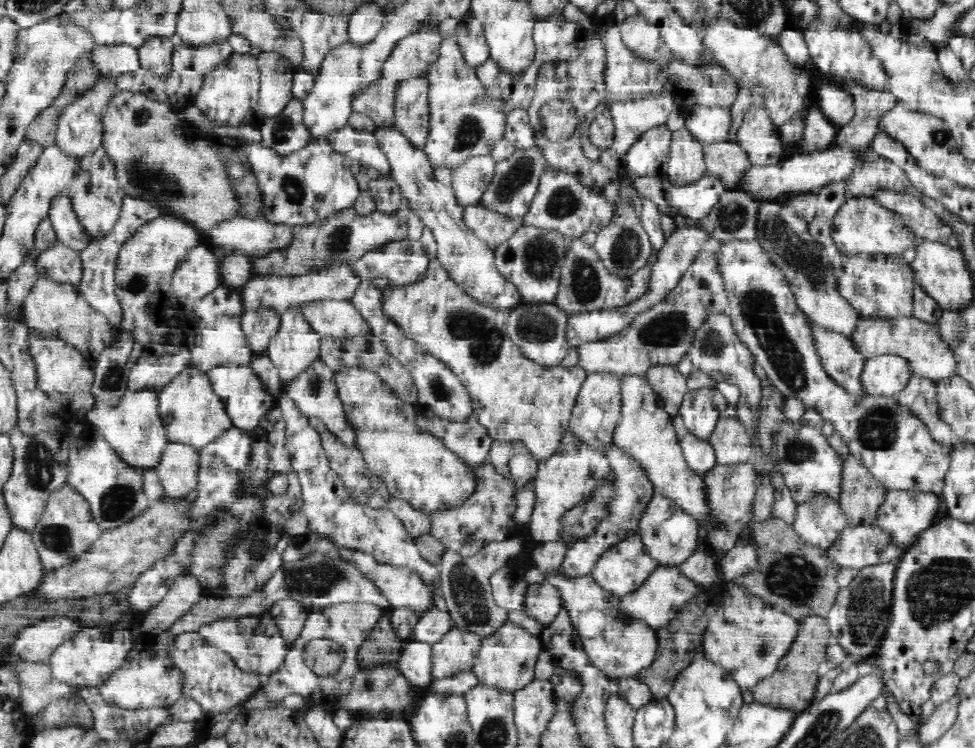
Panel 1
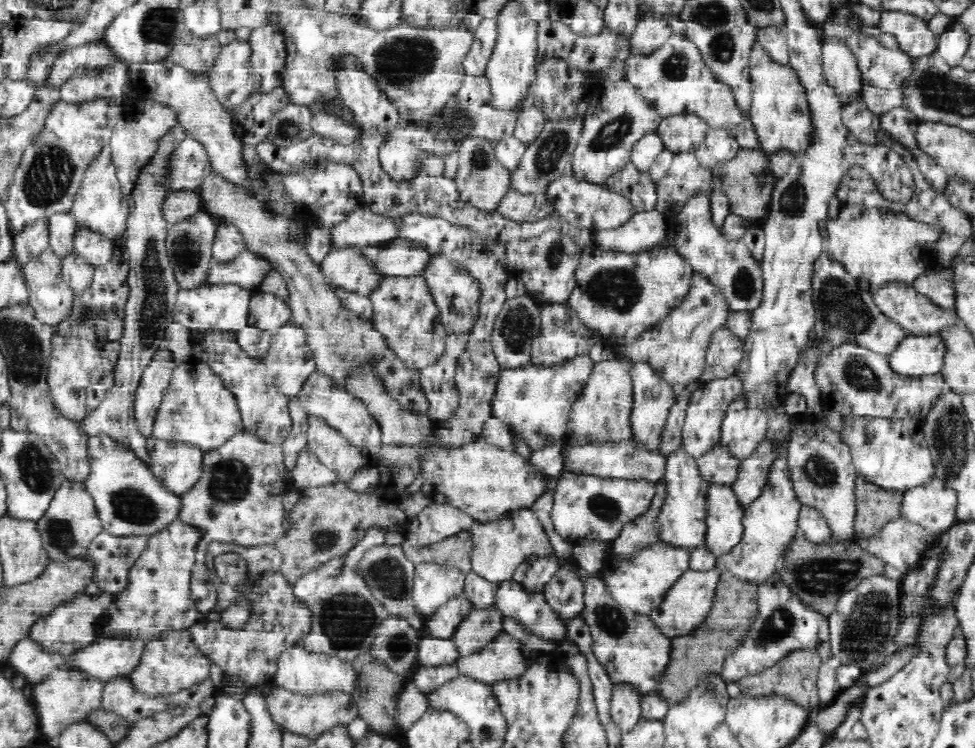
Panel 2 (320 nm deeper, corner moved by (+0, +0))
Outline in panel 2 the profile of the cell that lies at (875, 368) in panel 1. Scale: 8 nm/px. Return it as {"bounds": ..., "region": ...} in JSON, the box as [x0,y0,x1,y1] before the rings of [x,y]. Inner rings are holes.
{"bounds":[887,335,944,377],"region":[[[936,335],[931,336],[911,336],[900,340],[900,344],[892,354],[887,355],[889,370],[902,377],[928,377],[940,372],[944,356],[944,343]]]}

